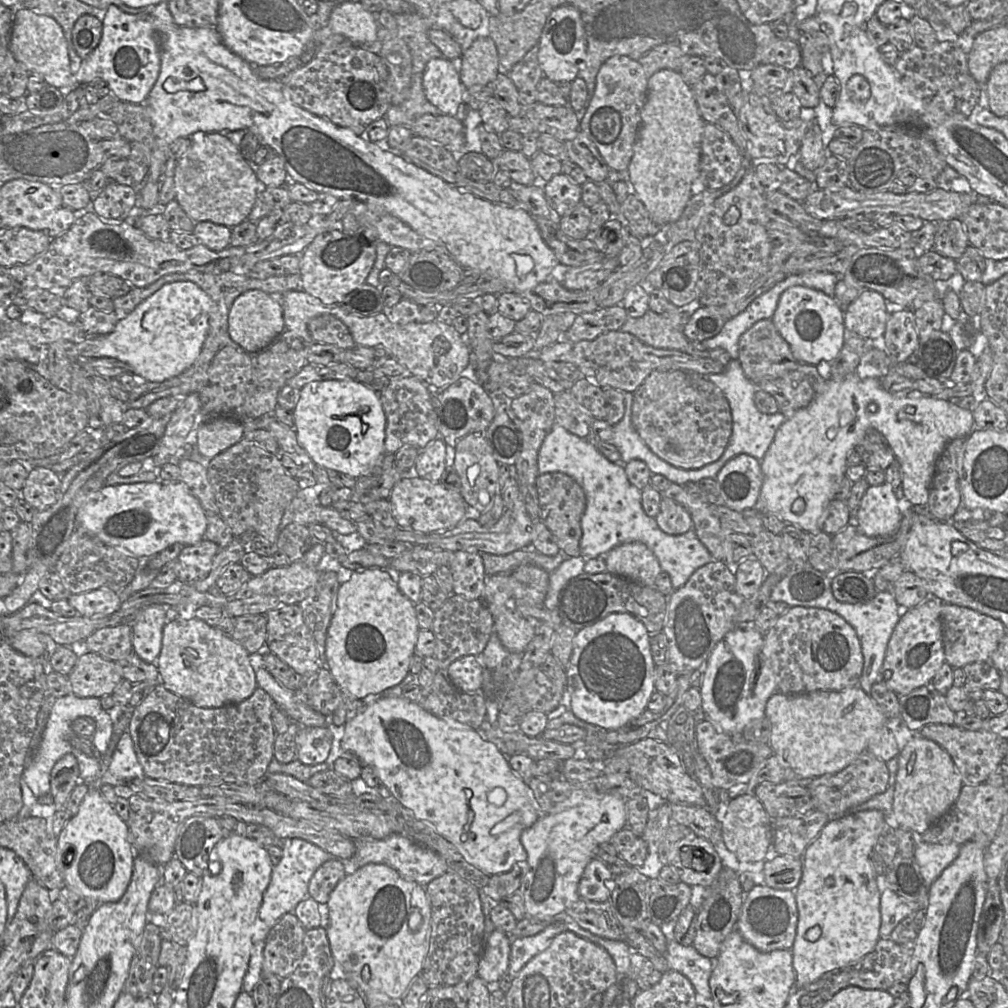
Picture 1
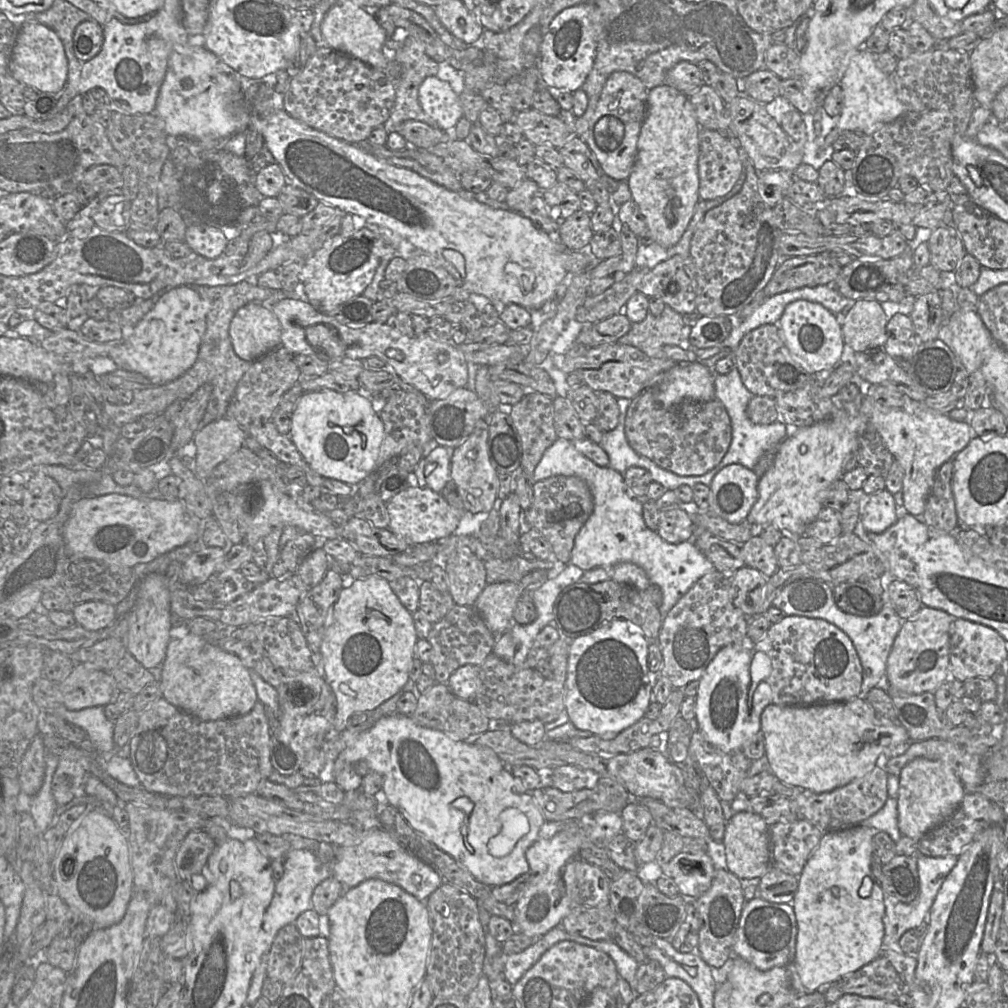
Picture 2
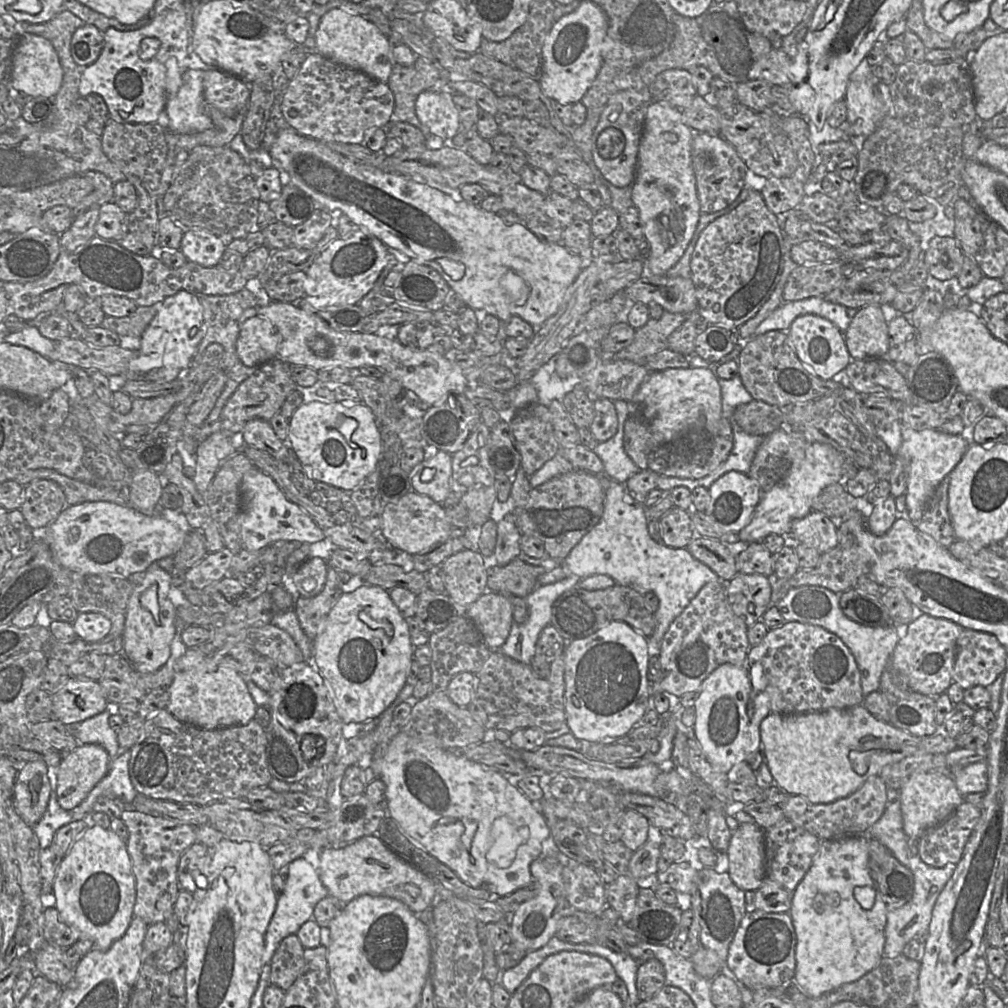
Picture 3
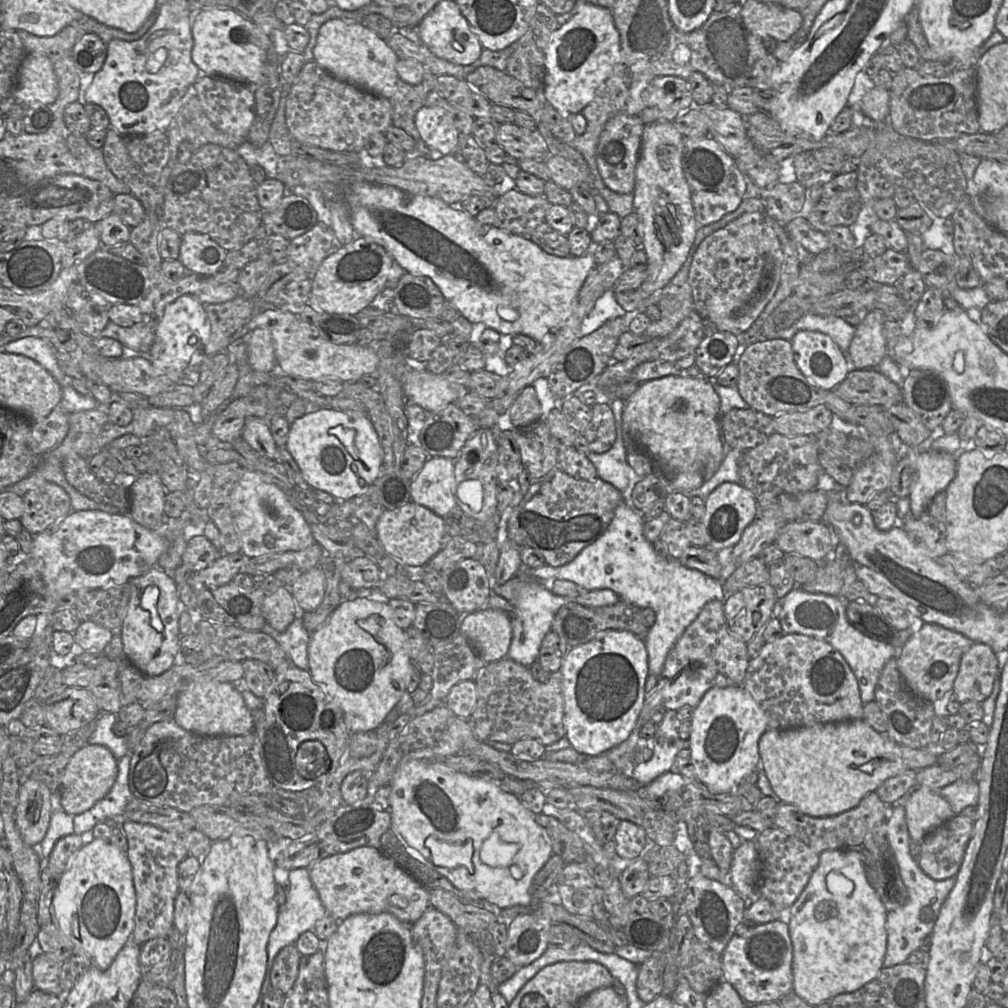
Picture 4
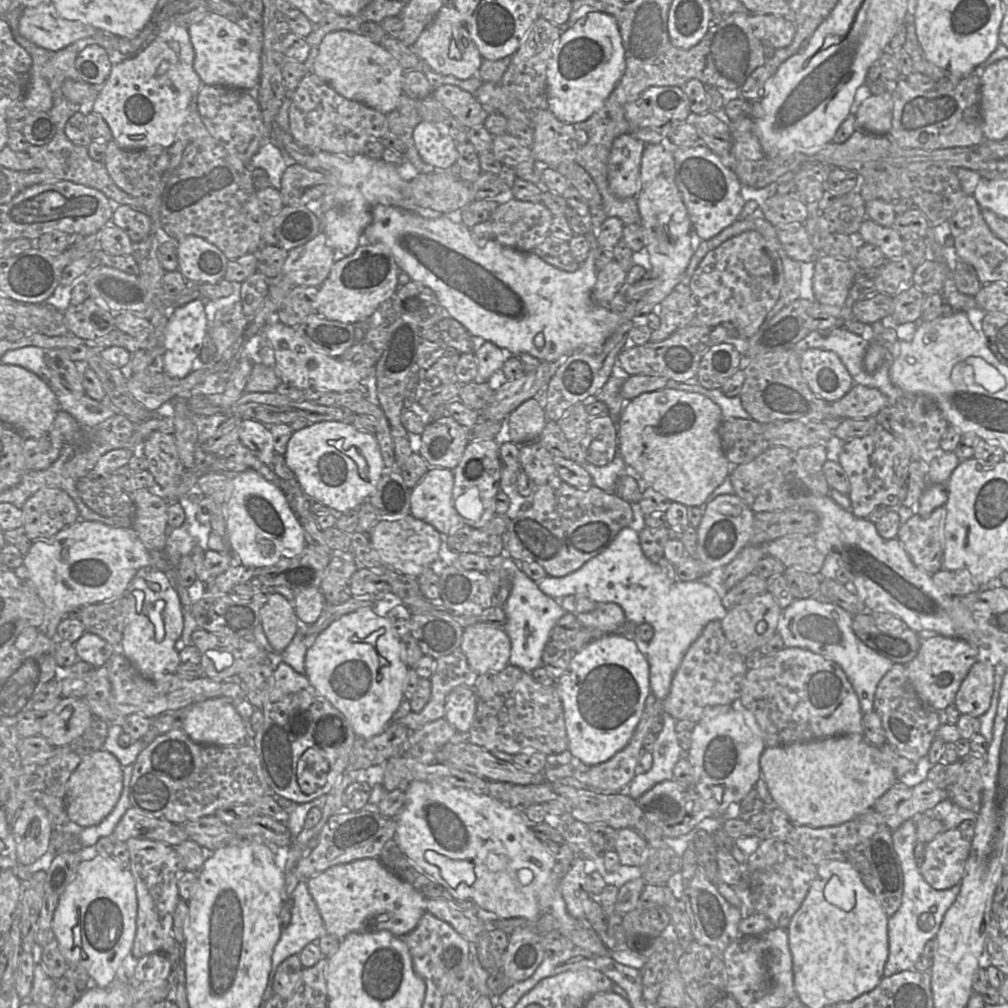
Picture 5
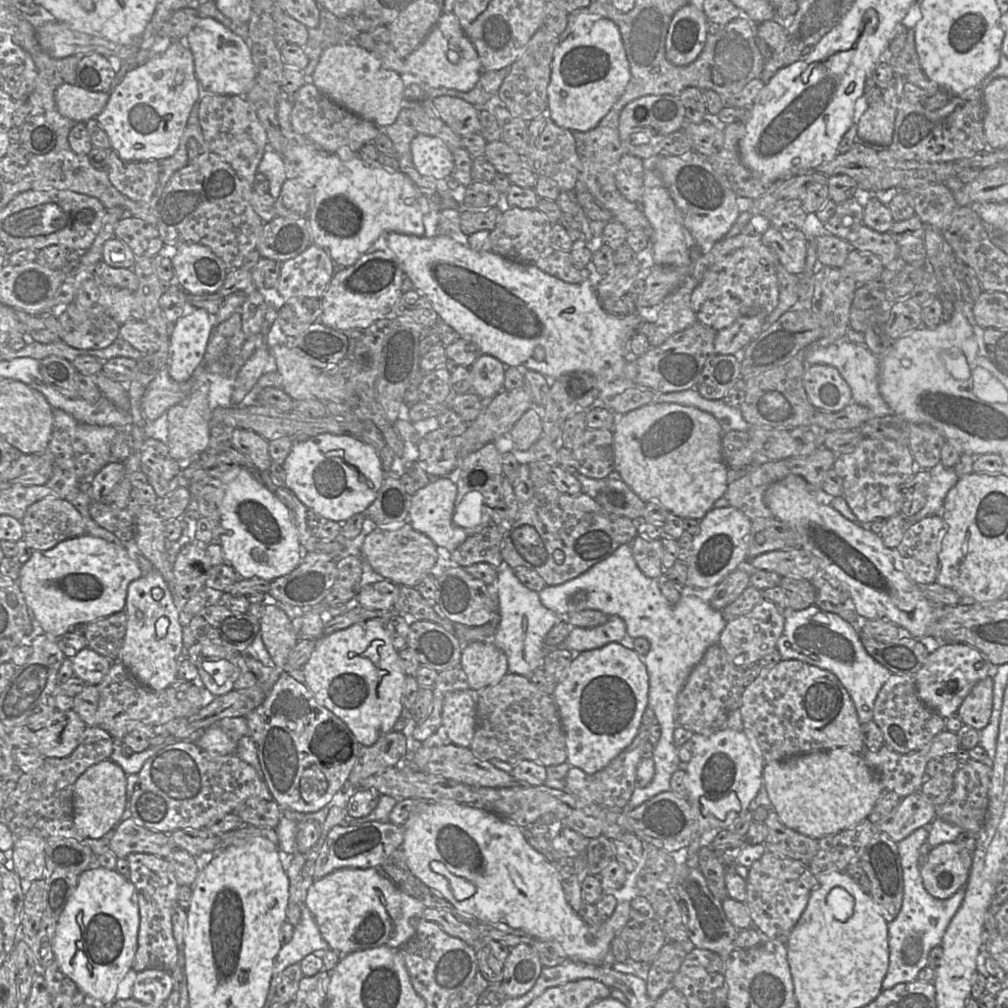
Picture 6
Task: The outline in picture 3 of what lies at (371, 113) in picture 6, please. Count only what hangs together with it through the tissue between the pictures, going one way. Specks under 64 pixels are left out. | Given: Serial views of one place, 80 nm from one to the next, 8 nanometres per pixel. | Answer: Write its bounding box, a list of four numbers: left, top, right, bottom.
[315,8,395,84]

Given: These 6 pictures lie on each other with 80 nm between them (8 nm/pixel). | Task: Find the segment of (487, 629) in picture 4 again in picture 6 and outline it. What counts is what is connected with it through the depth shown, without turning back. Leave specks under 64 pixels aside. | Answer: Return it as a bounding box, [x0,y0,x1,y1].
[461,641,508,694]

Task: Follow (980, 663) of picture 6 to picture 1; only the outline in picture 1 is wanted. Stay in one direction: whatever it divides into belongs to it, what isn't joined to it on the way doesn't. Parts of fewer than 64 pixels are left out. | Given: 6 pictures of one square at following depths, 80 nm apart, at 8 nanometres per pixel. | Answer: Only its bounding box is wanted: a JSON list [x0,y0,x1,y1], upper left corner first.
[877,596,946,695]

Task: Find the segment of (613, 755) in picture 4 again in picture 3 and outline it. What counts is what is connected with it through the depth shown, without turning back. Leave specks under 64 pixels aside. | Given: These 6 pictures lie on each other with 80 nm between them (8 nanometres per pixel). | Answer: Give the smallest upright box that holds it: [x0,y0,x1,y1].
[653,580,750,698]

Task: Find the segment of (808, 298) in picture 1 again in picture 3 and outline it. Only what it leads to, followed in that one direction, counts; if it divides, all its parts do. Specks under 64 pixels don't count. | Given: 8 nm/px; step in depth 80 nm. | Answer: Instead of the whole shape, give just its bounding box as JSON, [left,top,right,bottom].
[787,314,851,380]

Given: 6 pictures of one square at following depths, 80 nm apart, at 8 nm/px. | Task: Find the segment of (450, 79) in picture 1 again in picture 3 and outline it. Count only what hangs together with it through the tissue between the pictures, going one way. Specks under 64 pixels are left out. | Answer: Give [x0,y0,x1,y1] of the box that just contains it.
[415,89,460,144]

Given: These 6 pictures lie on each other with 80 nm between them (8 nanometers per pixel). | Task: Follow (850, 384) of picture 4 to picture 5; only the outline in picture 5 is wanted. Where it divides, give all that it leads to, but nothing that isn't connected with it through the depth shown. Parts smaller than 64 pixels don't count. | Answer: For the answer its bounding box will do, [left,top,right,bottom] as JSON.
[829,384,888,420]

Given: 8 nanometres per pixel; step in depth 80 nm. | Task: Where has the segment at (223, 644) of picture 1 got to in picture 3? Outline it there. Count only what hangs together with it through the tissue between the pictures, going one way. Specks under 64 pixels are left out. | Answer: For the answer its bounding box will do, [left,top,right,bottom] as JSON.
[168,647,257,729]

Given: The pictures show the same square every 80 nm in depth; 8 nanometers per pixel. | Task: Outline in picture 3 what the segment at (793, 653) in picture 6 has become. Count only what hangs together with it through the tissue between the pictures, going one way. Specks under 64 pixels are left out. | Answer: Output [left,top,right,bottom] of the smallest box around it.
[775,586,902,697]

